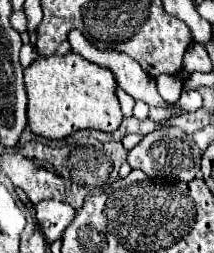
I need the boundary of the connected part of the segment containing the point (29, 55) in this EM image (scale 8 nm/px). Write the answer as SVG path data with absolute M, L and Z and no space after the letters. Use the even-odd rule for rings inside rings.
M31 44L22 45L19 53L19 59L20 63L22 63L22 67L30 67L30 63L32 63L36 57L38 57L38 53L36 53L36 49L34 49Z

